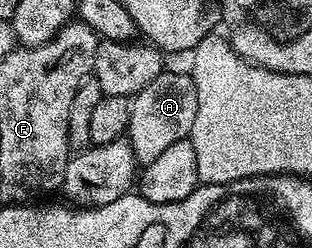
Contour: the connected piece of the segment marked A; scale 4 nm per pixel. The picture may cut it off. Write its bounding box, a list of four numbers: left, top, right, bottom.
[125,71,197,166]

